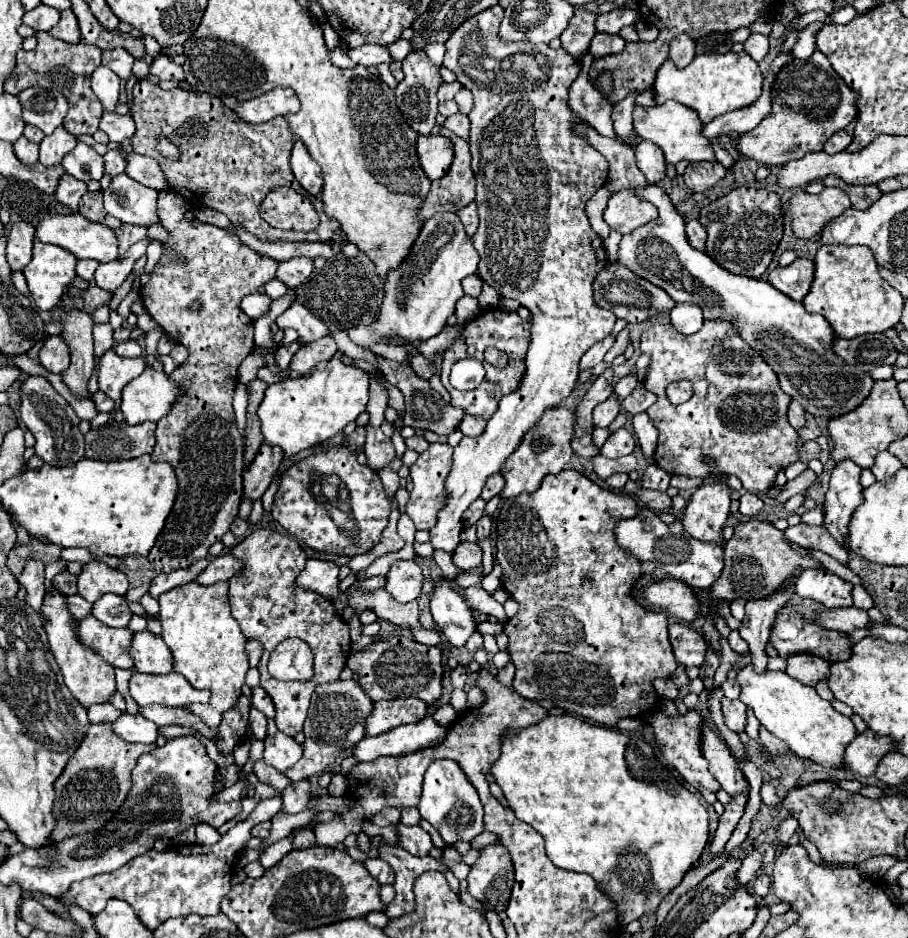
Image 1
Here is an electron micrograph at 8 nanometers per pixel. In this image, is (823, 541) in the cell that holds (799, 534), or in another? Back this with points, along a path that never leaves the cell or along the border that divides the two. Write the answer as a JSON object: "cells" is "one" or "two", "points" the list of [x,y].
{"cells":"one","points":[[823,543]]}

